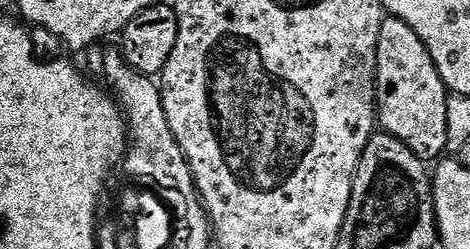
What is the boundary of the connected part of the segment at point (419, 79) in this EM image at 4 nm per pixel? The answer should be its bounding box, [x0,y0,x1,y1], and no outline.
[376,16,449,156]

